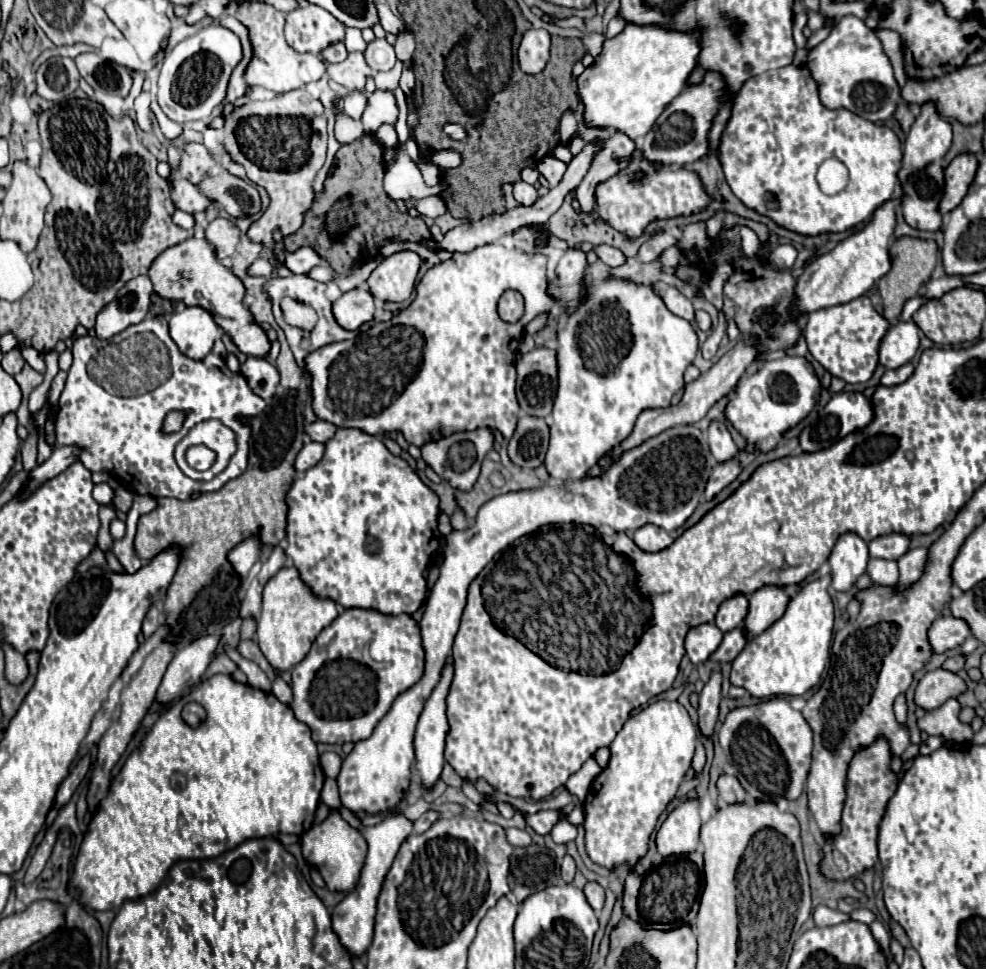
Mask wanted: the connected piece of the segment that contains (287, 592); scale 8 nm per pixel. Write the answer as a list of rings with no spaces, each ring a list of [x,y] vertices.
[[[283,567],[263,591],[263,609],[257,621],[257,643],[275,671],[293,669],[309,653],[317,635],[337,619],[337,607],[331,599],[315,597],[299,579],[295,567]]]

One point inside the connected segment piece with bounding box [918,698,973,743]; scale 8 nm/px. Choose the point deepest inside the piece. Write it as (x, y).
(934, 723)

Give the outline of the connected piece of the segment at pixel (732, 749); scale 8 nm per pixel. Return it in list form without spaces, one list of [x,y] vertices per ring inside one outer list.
[[[775,697],[759,705],[733,709],[719,731],[719,743],[727,761],[765,797],[783,795],[787,801],[795,801],[803,793],[811,767],[813,733],[805,717],[795,711],[787,699]]]

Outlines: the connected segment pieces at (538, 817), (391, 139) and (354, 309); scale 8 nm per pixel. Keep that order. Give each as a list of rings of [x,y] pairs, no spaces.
[[[539,811],[533,815],[525,814],[525,817],[535,833],[547,835],[551,831],[551,827],[557,823],[557,819],[561,817],[561,813],[559,811]]]
[[[381,125],[381,127],[377,129],[377,133],[375,133],[375,139],[377,139],[383,147],[395,147],[395,145],[399,143],[393,125]]]
[[[351,289],[333,303],[333,315],[343,329],[359,329],[363,323],[373,319],[373,313],[373,295],[367,289]]]

